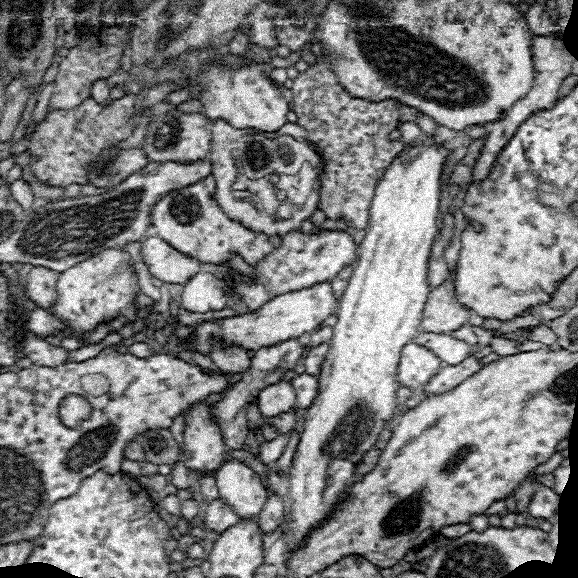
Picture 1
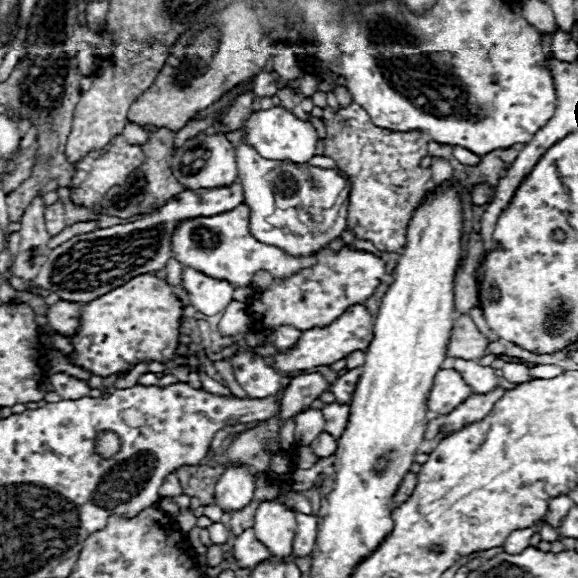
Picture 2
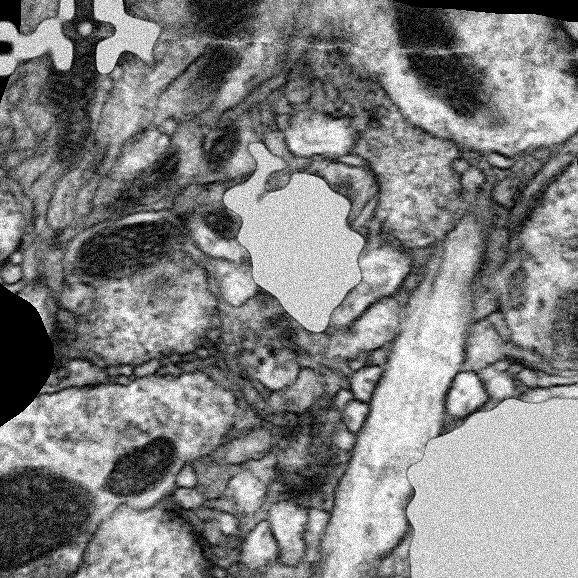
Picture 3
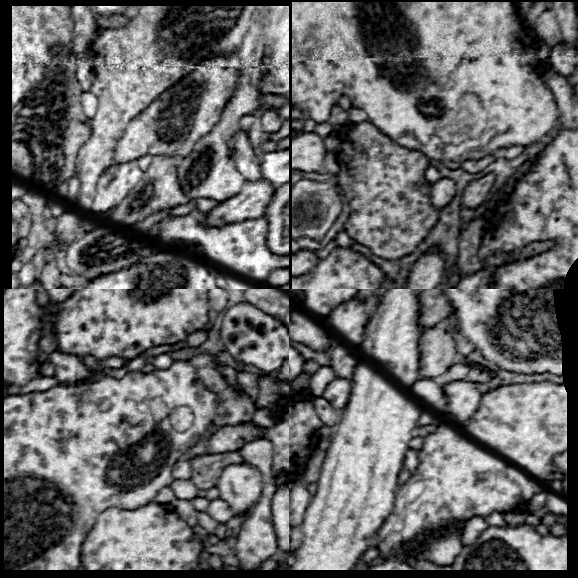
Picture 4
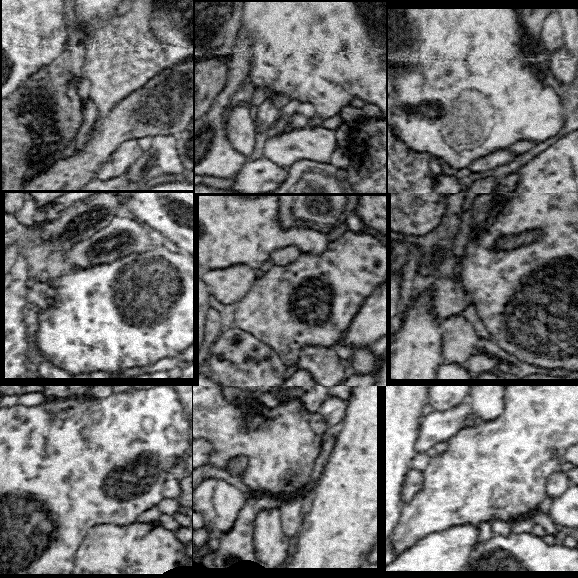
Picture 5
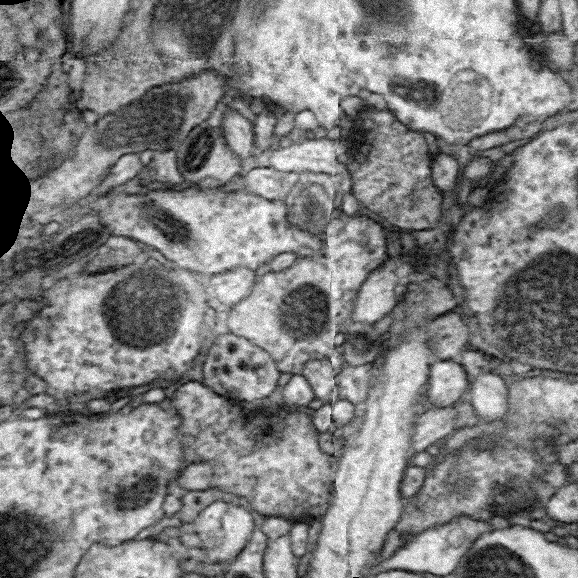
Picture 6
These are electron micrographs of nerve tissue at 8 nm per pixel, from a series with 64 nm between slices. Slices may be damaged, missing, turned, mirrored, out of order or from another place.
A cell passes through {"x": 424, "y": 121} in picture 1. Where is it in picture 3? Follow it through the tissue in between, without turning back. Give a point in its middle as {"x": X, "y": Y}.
{"x": 499, "y": 161}

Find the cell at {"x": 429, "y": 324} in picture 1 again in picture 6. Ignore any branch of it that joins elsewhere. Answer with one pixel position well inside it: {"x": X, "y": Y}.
{"x": 449, "y": 335}

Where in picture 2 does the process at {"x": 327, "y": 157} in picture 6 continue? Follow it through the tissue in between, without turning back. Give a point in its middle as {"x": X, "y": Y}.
{"x": 277, "y": 135}

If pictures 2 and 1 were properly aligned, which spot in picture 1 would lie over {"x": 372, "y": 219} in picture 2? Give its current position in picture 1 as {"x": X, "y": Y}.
{"x": 344, "y": 192}

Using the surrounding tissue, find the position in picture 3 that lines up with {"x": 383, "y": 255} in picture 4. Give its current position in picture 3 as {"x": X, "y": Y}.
{"x": 413, "y": 240}

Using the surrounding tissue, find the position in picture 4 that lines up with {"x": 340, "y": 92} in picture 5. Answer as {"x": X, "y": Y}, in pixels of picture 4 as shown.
{"x": 336, "y": 100}

